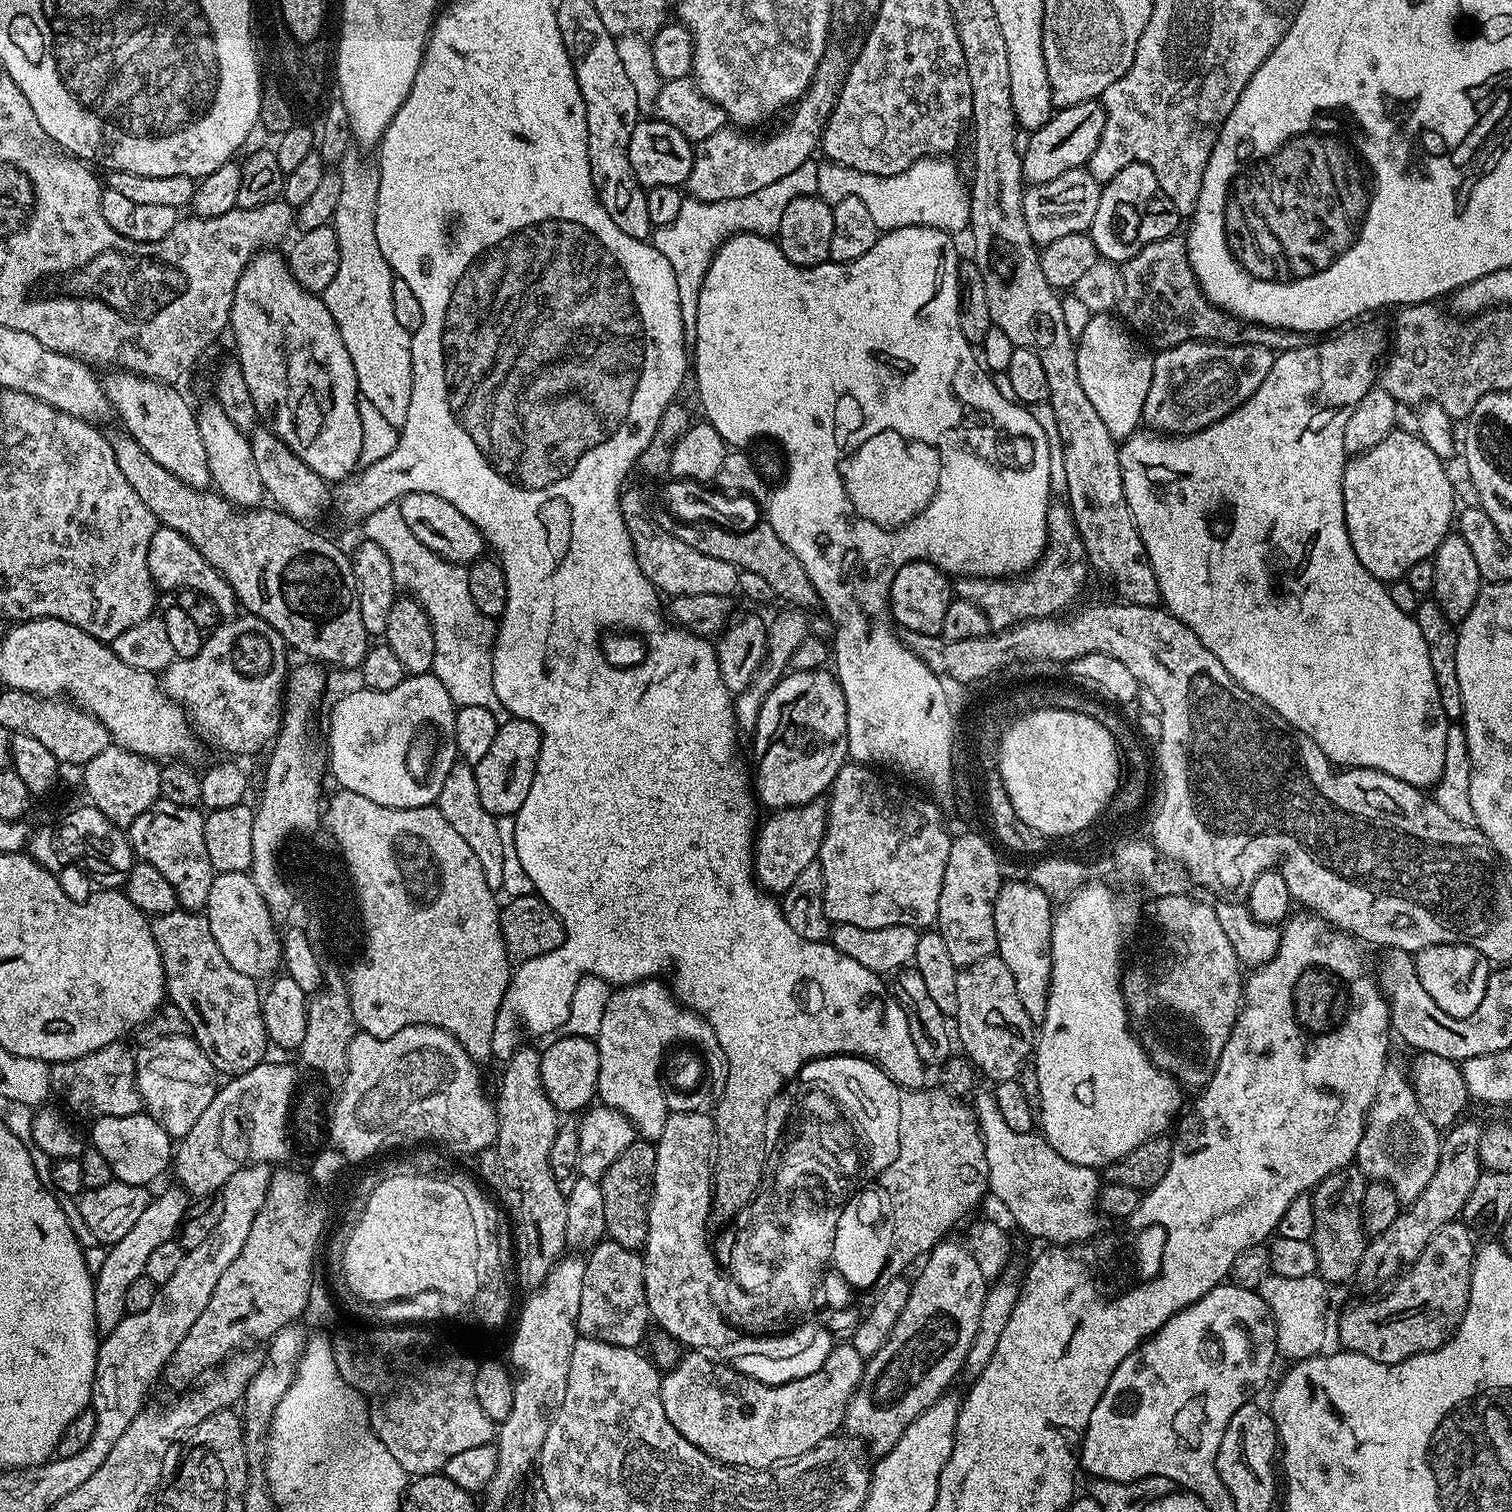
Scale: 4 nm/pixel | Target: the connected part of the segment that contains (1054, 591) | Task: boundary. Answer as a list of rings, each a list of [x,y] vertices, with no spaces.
[[[1049,503],[1046,526],[1048,545],[1045,546],[1040,561],[1027,572],[1011,578],[958,576],[952,580],[955,599],[974,602],[974,606],[978,606],[982,614],[986,614],[989,629],[1007,630],[1024,620],[1055,617],[1063,613],[1063,608],[1083,590],[1084,579],[1090,576],[1090,565],[1084,554],[1078,526],[1067,503]]]

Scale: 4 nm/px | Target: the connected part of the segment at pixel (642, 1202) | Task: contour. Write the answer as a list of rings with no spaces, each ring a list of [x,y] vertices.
[[[637,1138],[618,1154],[614,1166],[606,1170],[600,1182],[602,1203],[606,1213],[607,1239],[637,1250],[643,1249],[648,1237],[648,1211],[652,1201],[654,1186],[654,1166],[656,1165],[656,1146],[651,1140]]]

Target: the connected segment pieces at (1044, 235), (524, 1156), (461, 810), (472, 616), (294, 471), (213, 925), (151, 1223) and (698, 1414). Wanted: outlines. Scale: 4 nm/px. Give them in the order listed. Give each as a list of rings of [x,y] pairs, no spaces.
[[[1087,167],[1071,168],[1066,174],[1058,174],[1058,178],[1050,178],[1050,182],[1031,185],[1024,194],[1024,217],[1032,243],[1043,246],[1066,238],[1066,234],[1088,232],[1098,210],[1101,187],[1101,181],[1094,179]]]
[[[521,1046],[503,1068],[500,1098],[498,1096],[495,1101],[500,1125],[496,1131],[494,1153],[500,1159],[501,1170],[508,1175],[509,1186],[516,1191],[516,1212],[520,1215],[520,1228],[524,1231],[524,1249],[520,1252],[516,1272],[520,1275],[520,1284],[525,1288],[525,1293],[531,1294],[544,1285],[550,1270],[566,1252],[566,1198],[562,1190],[558,1190],[558,1182],[554,1178],[548,1157],[550,1146],[562,1126],[562,1116],[552,1105],[550,1098],[546,1098],[546,1090],[542,1086],[540,1052],[537,1049]]]
[[[458,762],[446,774],[446,782],[442,782],[442,794],[438,801],[440,813],[466,838],[470,850],[478,858],[482,865],[482,874],[486,874],[486,886],[494,890],[502,889],[502,838],[498,835],[497,817],[491,816],[482,806],[482,798],[478,798],[478,782],[476,781],[476,770],[473,765]]]
[[[389,506],[374,510],[362,521],[367,539],[374,541],[390,558],[390,570],[394,570],[394,582],[398,586],[404,584],[428,584],[428,596],[419,597],[424,613],[430,618],[430,626],[434,630],[434,662],[432,672],[446,686],[446,694],[450,694],[453,704],[466,706],[482,706],[482,710],[490,710],[494,714],[494,722],[499,726],[510,717],[506,706],[498,702],[498,694],[494,694],[494,674],[492,673],[492,647],[496,641],[497,625],[493,617],[484,616],[482,610],[474,603],[470,594],[470,582],[467,571],[460,570],[456,580],[448,580],[449,565],[430,546],[422,546],[418,538],[410,531],[410,526],[402,522],[399,507]]]
[[[257,427],[256,431],[251,433],[250,439],[254,466],[258,469],[258,478],[262,478],[267,499],[290,518],[316,522],[312,520],[318,519],[323,514],[324,507],[327,504],[329,507],[330,504],[330,490],[326,481],[318,474],[314,474],[310,466],[306,466],[306,462],[295,456],[273,432],[268,431],[267,427]]]
[[[248,872],[213,875],[206,915],[210,922],[210,934],[214,934],[214,942],[218,942],[218,950],[222,950],[226,962],[230,962],[234,970],[257,982],[267,981],[281,971],[282,936],[279,931],[276,933],[278,924],[272,919],[272,912]]]
[[[173,1186],[165,1190],[161,1196],[153,1195],[148,1201],[146,1210],[134,1222],[134,1227],[120,1239],[117,1244],[111,1245],[100,1264],[100,1269],[94,1272],[94,1318],[96,1319],[96,1331],[107,1334],[122,1322],[126,1306],[126,1289],[134,1283],[134,1278],[144,1275],[146,1261],[151,1252],[162,1242],[170,1242],[179,1233],[186,1217],[189,1215],[190,1197],[183,1188]]]
[[[851,1342],[837,1343],[816,1373],[782,1385],[768,1385],[740,1373],[727,1362],[711,1360],[708,1356],[711,1355],[700,1350],[689,1351],[674,1367],[661,1375],[662,1410],[666,1410],[666,1418],[670,1418],[674,1430],[678,1430],[686,1442],[698,1446],[698,1450],[702,1450],[710,1459],[741,1470],[775,1469],[814,1450],[829,1436],[837,1435],[844,1423],[850,1398],[860,1385],[866,1363],[865,1357],[854,1350]]]

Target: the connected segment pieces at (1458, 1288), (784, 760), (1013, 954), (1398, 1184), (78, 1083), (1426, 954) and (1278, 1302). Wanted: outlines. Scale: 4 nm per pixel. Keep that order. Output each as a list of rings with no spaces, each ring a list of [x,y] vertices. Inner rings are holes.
[[[1463,1222],[1442,1226],[1442,1230],[1438,1230],[1438,1234],[1430,1238],[1426,1250],[1422,1250],[1420,1257],[1383,1295],[1369,1299],[1372,1300],[1369,1304],[1356,1304],[1341,1314],[1339,1347],[1350,1352],[1366,1354],[1366,1358],[1383,1364],[1401,1364],[1406,1358],[1414,1358],[1418,1354],[1426,1354],[1435,1348],[1441,1348],[1462,1322],[1466,1306],[1470,1302],[1470,1278],[1474,1259],[1472,1239],[1473,1233]]]
[[[824,668],[805,672],[789,671],[778,682],[778,686],[770,690],[766,702],[762,702],[762,710],[751,736],[752,760],[756,763],[754,796],[763,807],[765,804],[768,810],[798,808],[819,801],[831,789],[838,770],[849,759],[848,711],[839,680]]]
[[[1023,879],[1004,882],[994,902],[994,929],[997,930],[996,951],[1014,974],[1018,999],[1026,1006],[1026,1014],[1034,1022],[1044,1019],[1048,987],[1052,973],[1052,917],[1054,904],[1038,886]]]
[[[1395,1062],[1385,1064],[1376,1101],[1370,1106],[1362,1140],[1358,1142],[1355,1167],[1369,1181],[1389,1184],[1400,1201],[1411,1202],[1426,1190],[1426,1182],[1434,1178],[1441,1139],[1441,1133],[1422,1114],[1422,1106],[1418,1106],[1409,1073]]]
[[[117,1042],[110,1046],[102,1046],[102,1050],[94,1050],[82,1058],[53,1063],[50,1067],[50,1082],[52,1083],[55,1099],[60,1099],[65,1105],[60,1104],[69,1113],[77,1112],[80,1116],[92,1116],[91,1118],[129,1116],[141,1111],[140,1092],[136,1089],[136,1058],[133,1049],[128,1049],[126,1045],[127,1043]]]
[[[1439,944],[1424,948],[1415,953],[1418,982],[1422,982],[1422,990],[1434,998],[1434,1002],[1446,1014],[1454,1018],[1466,1018],[1478,1010],[1478,1002],[1482,1002],[1482,994],[1486,994],[1486,982],[1490,971],[1490,962],[1478,950],[1461,944]]]
[[[1269,1274],[1258,1289],[1276,1324],[1276,1351],[1288,1362],[1317,1355],[1324,1344],[1324,1319],[1328,1316],[1329,1285],[1319,1275],[1286,1278]]]

